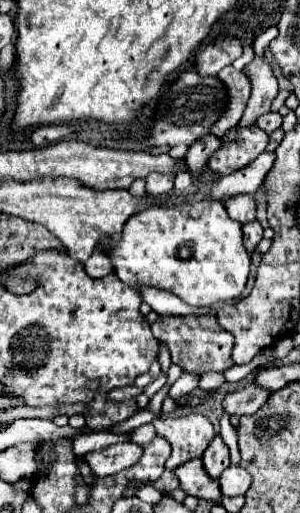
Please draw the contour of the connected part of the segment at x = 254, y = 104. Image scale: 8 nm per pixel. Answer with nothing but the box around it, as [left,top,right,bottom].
[240,56,278,126]

